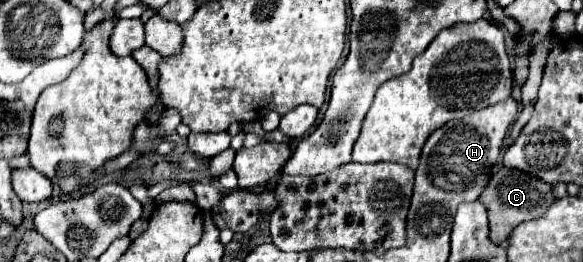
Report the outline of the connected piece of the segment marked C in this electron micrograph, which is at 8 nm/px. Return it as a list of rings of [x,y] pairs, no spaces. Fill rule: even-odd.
[[[502,167],[498,173],[492,175],[492,187],[488,185],[486,191],[480,195],[480,201],[486,205],[488,209],[488,219],[490,219],[490,239],[494,243],[504,243],[512,229],[516,225],[520,225],[526,219],[534,219],[534,217],[542,217],[542,213],[546,213],[546,209],[552,205],[552,201],[556,201],[554,197],[554,185],[544,183],[542,179],[536,179],[534,175],[522,173],[518,169],[508,169]]]

